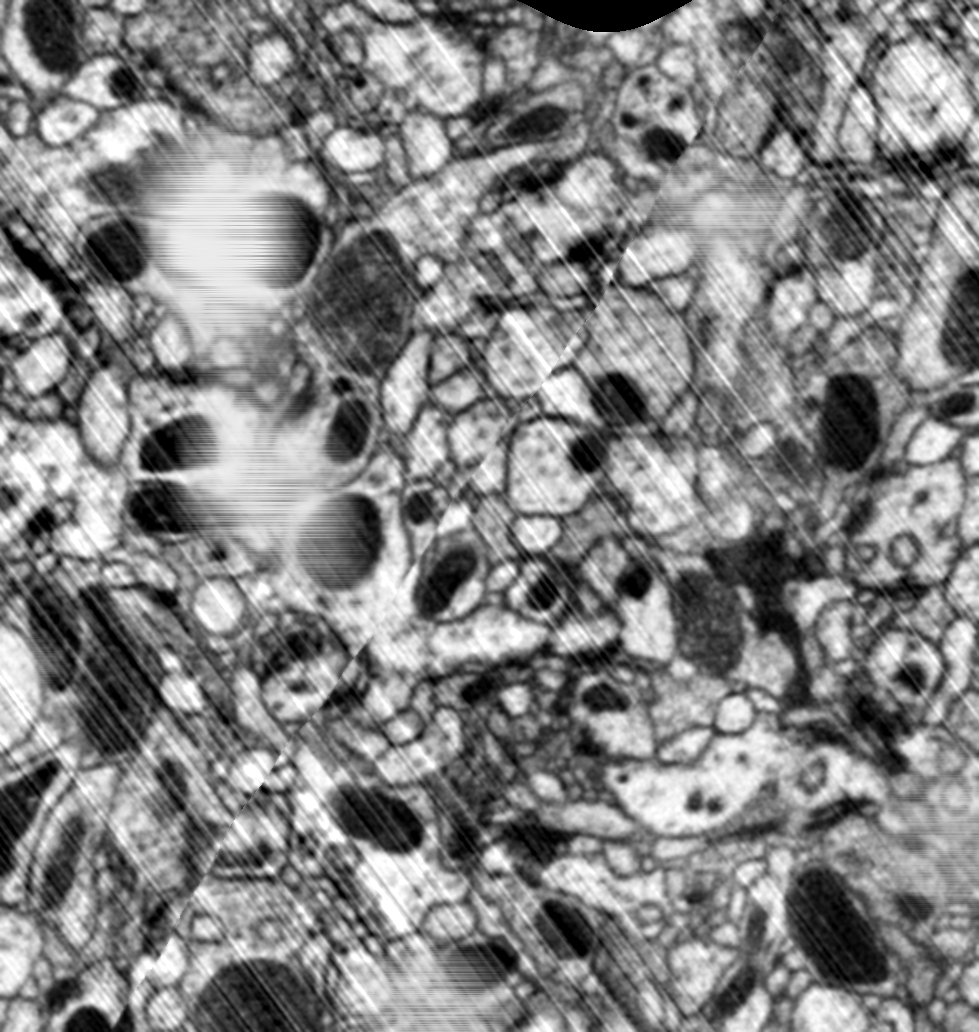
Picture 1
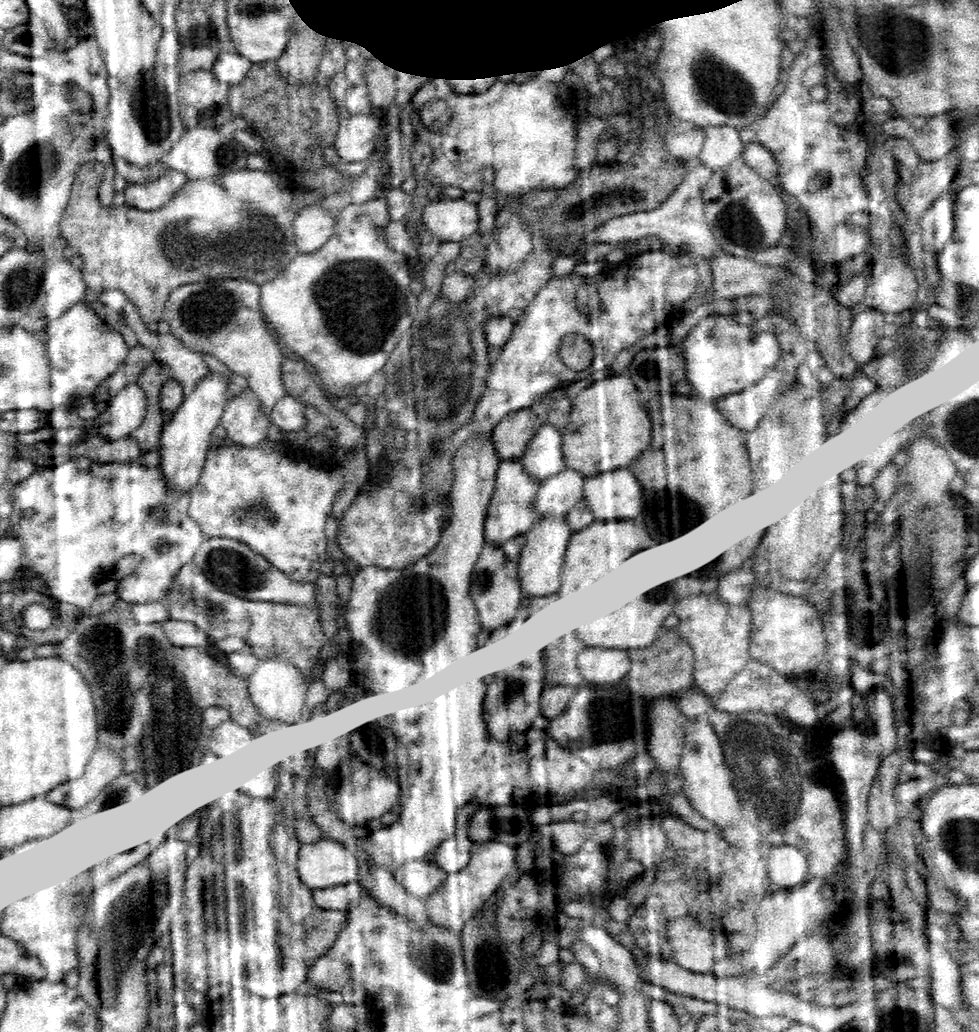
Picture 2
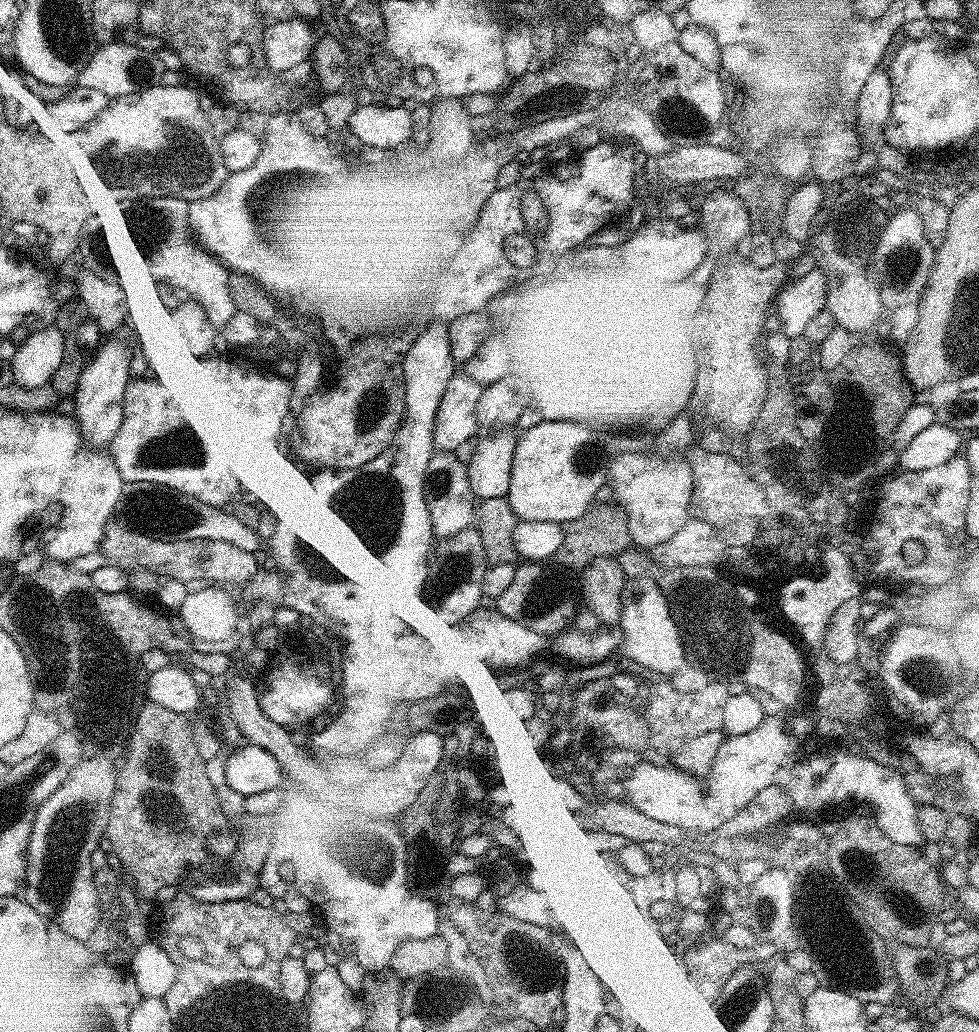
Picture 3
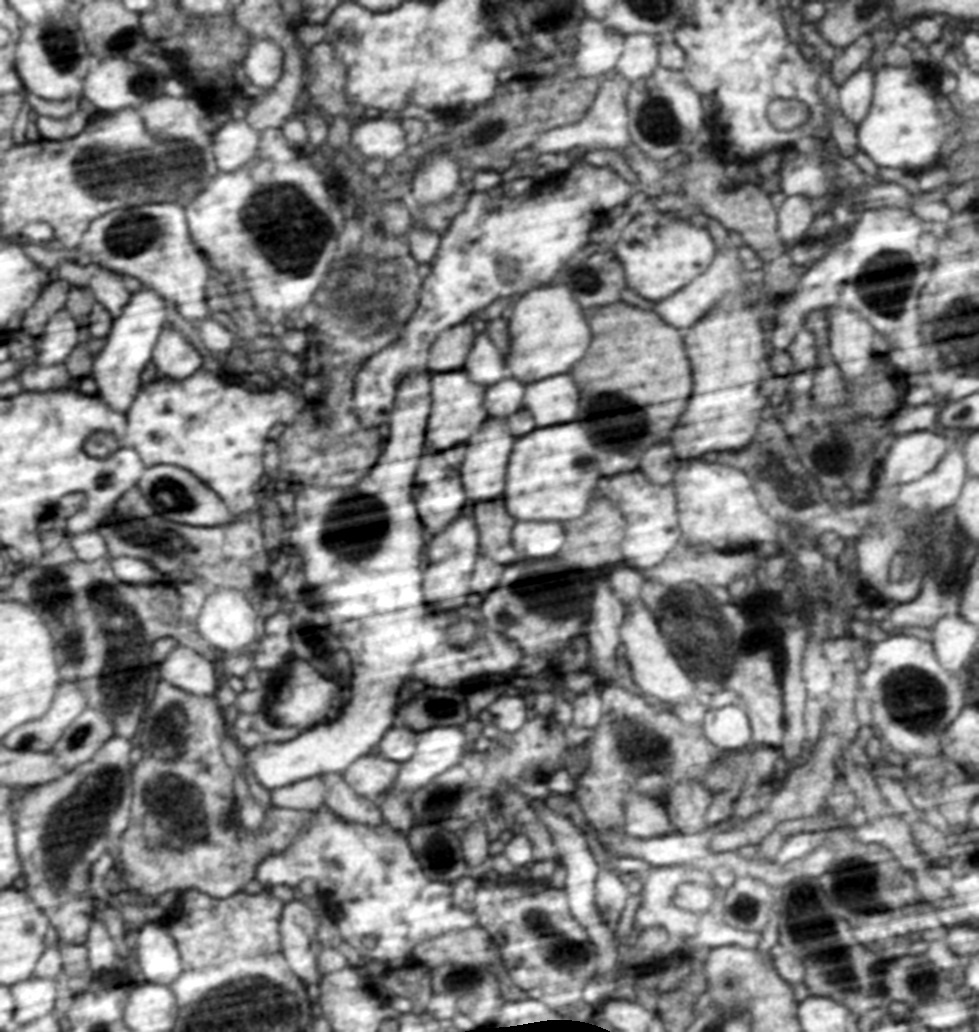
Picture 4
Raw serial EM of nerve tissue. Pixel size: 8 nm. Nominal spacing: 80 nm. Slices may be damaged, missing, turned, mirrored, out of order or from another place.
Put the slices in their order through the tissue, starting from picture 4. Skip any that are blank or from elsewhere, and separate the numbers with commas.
4, 2, 3, 1

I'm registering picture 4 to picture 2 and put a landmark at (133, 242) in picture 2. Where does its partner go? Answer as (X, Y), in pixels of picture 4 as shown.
(50, 170)

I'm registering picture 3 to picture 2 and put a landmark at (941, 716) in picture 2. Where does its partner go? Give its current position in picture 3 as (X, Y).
(893, 559)

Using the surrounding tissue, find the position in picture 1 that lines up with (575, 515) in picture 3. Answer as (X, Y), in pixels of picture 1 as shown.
(577, 508)

